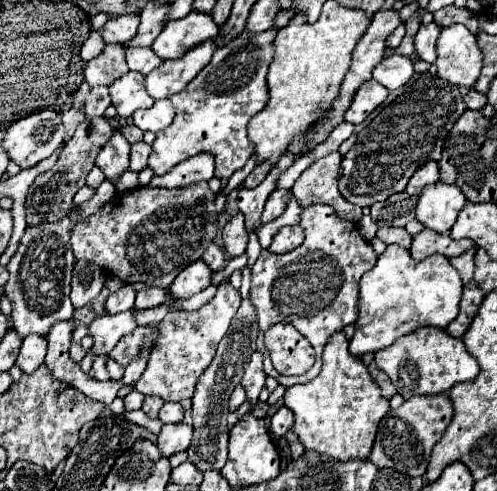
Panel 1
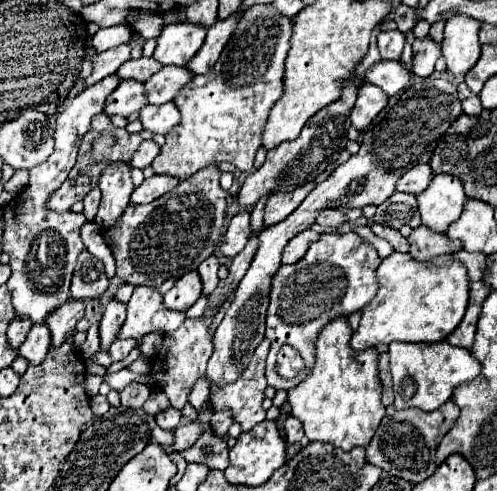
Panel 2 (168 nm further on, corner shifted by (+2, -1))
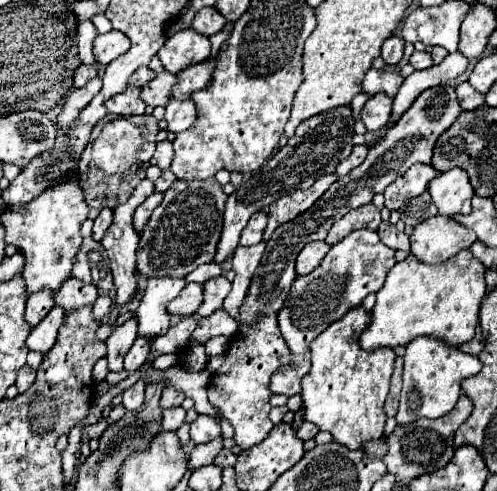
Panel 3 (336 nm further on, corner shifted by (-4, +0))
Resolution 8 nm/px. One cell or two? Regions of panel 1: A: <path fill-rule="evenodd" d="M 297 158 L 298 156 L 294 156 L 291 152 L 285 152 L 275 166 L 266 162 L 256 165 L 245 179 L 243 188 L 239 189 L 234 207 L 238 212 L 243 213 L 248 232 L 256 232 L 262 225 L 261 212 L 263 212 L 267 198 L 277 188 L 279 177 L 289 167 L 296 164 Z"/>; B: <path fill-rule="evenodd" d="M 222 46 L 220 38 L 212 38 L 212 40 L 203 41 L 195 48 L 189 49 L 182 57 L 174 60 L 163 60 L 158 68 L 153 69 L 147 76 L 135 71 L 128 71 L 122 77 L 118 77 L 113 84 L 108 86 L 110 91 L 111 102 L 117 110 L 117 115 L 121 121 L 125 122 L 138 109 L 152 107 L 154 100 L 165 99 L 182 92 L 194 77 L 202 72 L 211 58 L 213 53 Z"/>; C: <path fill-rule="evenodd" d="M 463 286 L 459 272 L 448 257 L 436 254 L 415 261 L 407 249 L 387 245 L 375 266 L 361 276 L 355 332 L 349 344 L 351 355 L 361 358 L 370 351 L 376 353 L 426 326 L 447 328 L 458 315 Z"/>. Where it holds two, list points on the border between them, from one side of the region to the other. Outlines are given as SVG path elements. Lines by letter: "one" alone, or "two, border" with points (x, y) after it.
A: two, border (272, 166), (264, 178), (254, 187), (243, 187)
B: two, border (146, 76), (146, 92), (154, 99)
C: one

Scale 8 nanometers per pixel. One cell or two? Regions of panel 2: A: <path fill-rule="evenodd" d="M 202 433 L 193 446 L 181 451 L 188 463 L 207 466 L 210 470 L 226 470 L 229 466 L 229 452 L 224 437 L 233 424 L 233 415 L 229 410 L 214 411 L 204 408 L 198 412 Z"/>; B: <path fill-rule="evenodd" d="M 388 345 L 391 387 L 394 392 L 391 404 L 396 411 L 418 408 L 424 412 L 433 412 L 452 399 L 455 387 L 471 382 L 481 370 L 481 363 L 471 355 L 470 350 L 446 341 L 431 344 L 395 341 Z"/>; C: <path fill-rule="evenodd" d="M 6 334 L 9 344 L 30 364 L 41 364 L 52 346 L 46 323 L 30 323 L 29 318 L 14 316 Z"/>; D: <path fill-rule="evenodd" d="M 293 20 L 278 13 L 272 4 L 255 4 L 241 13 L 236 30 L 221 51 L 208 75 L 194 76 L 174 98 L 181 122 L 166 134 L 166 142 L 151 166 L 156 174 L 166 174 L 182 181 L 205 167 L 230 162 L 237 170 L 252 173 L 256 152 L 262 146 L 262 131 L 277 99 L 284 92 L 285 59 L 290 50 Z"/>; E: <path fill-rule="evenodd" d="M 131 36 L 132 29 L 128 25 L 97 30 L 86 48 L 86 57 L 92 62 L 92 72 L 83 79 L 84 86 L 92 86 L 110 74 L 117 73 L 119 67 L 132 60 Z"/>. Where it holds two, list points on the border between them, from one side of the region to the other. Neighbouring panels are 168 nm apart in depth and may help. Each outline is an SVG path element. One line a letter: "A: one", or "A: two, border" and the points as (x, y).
A: two, border (212, 410), (208, 421), (209, 426), (214, 433), (223, 439)
B: one
C: two, border (35, 324), (28, 331), (18, 349)
D: one
E: two, border (129, 42), (127, 41), (104, 51), (96, 51), (89, 46)

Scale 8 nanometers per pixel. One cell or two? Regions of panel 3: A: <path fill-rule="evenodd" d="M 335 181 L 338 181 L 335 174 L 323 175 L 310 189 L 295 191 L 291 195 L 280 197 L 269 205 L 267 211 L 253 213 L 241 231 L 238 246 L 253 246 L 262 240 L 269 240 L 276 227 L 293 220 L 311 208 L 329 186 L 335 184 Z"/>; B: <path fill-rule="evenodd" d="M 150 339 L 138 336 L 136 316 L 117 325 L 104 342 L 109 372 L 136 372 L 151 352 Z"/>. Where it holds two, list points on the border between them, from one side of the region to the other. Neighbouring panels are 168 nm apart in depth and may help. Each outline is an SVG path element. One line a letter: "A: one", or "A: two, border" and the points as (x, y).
A: two, border (266, 211), (267, 222), (262, 233), (264, 239)
B: two, border (137, 335), (124, 354), (124, 369)

